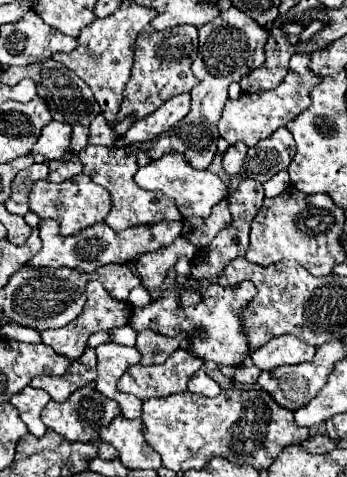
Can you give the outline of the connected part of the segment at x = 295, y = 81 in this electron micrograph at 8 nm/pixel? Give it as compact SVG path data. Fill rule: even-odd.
M294 54L290 60L290 72L284 78L284 82L268 92L256 92L256 94L242 94L238 100L228 100L224 106L222 118L218 122L218 132L228 144L244 142L246 146L256 146L258 140L268 138L278 128L292 122L300 112L304 112L310 104L310 92L314 86L320 84L320 76L316 76L310 68L310 56L306 54Z

